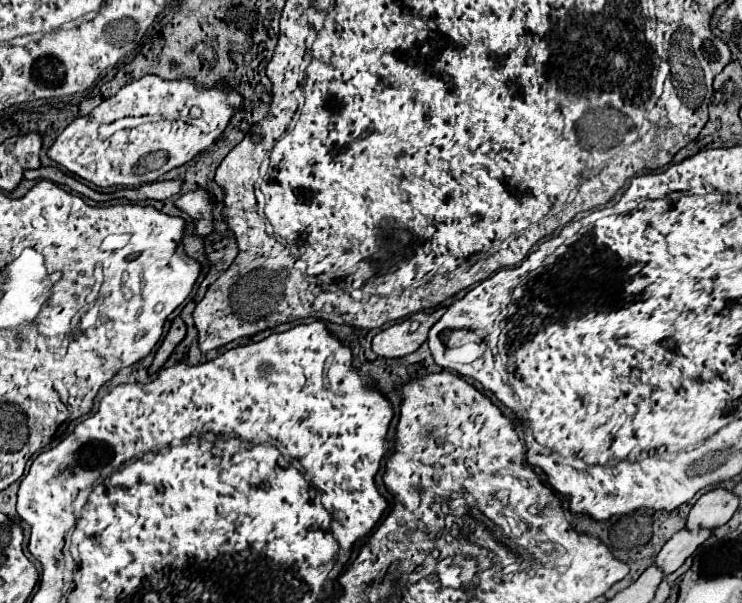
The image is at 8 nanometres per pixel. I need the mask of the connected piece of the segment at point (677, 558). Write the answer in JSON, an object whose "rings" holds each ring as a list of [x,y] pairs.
{"rings":[[[681,529],[679,533],[675,533],[665,545],[663,549],[655,555],[653,565],[659,567],[663,571],[663,575],[671,575],[673,571],[677,571],[685,559],[711,535],[711,531],[699,531],[699,533],[691,533],[687,529]]]}

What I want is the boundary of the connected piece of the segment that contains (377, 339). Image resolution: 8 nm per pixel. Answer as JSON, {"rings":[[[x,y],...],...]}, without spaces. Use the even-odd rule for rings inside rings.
{"rings":[[[437,307],[435,311],[419,311],[401,323],[395,323],[373,337],[373,353],[379,357],[403,357],[419,349],[431,331],[431,327],[441,319],[445,307]]]}

